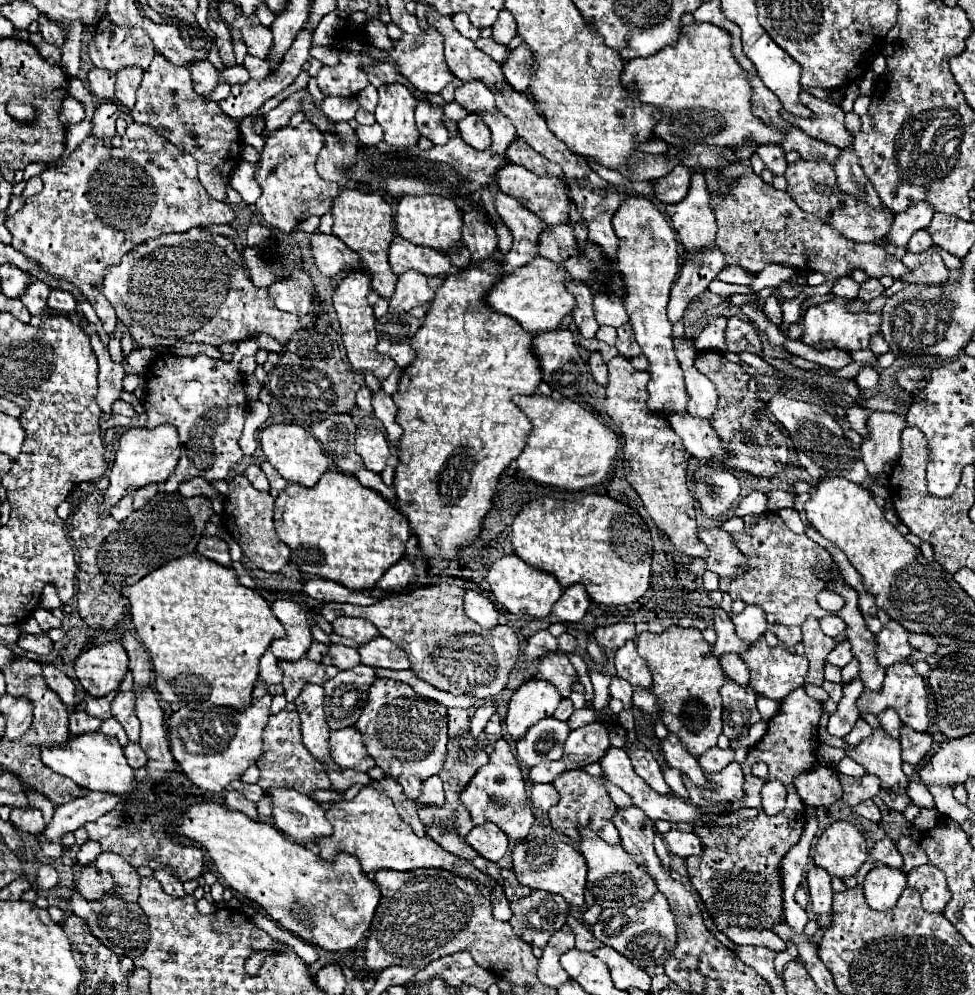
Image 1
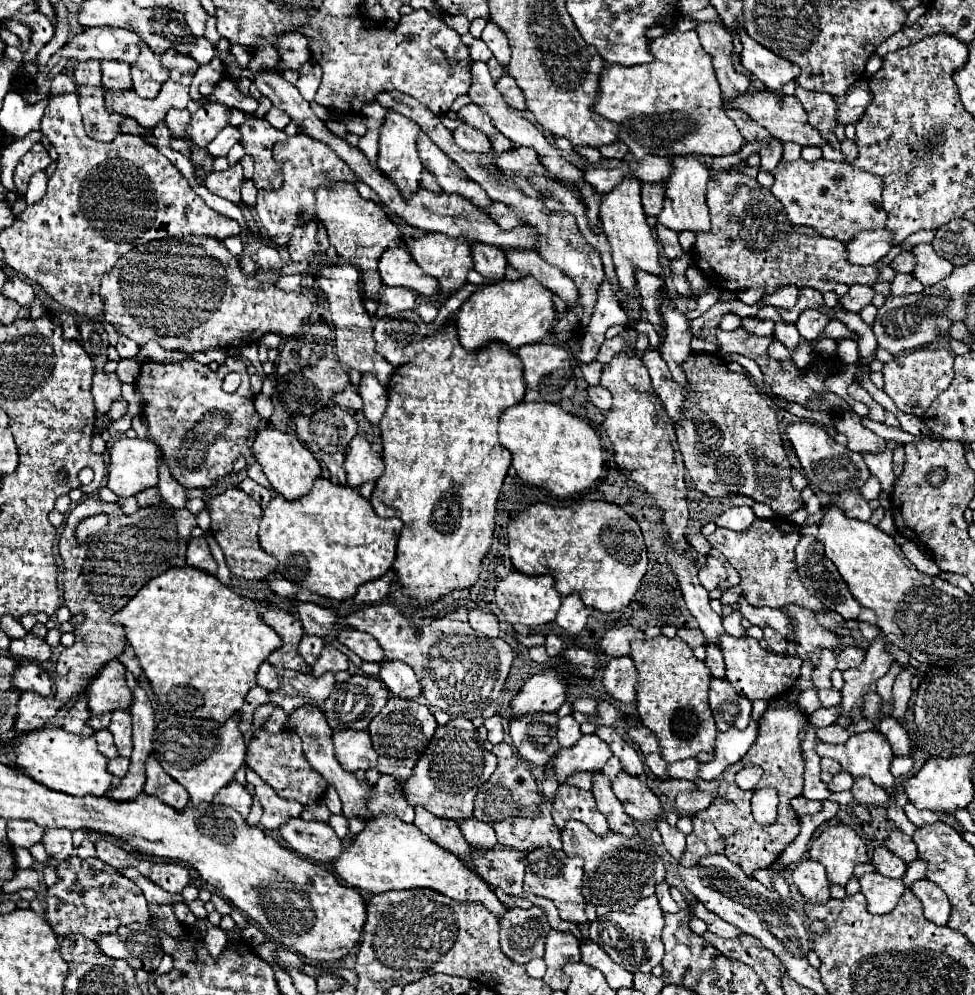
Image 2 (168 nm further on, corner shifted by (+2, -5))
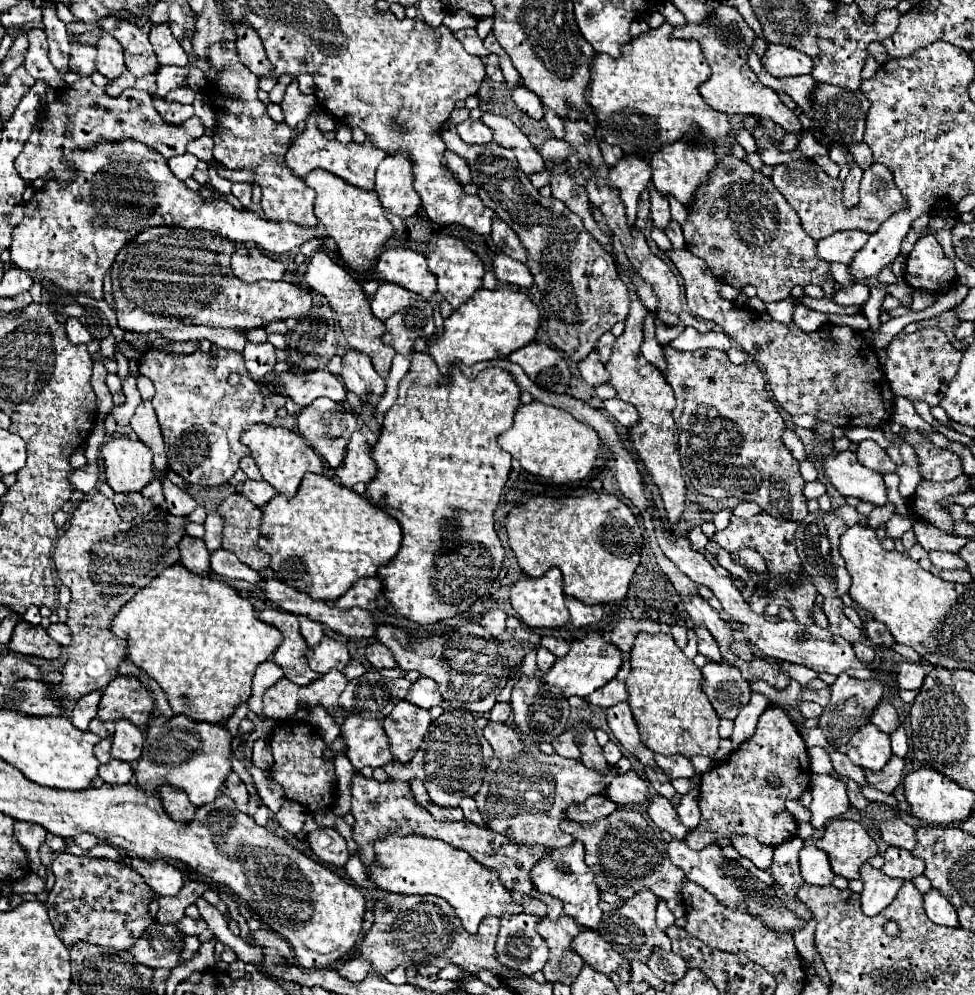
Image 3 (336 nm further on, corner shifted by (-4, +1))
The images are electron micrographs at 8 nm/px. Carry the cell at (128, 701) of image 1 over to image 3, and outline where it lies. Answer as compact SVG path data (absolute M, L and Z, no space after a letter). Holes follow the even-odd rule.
M127 719L115 721L115 733L113 733L113 747L111 755L119 761L133 763L141 757L143 747L143 733L137 725L133 725Z

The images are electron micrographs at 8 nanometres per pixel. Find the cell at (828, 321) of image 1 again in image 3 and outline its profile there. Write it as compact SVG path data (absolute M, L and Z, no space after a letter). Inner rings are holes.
M797 305L795 307L795 313L793 313L793 321L805 333L813 333L815 329L819 329L821 325L827 323L827 315L825 313L819 313L815 309L809 309L805 305Z

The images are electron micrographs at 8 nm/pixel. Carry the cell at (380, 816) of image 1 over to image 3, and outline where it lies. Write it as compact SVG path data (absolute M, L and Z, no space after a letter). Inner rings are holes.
M389 833L387 837L379 837L375 843L375 861L367 867L369 871L369 879L385 891L391 893L415 893L415 895L439 895L443 897L449 905L455 907L457 917L463 921L465 929L469 933L475 933L481 919L485 915L493 915L493 917L503 917L503 915L511 915L511 913L521 913L523 907L519 903L515 903L509 895L509 891L499 883L497 873L491 869L485 869L483 865L479 865L475 859L469 857L469 853L455 849L439 839L431 839L431 837L419 837L415 833L411 835L401 835L401 833Z

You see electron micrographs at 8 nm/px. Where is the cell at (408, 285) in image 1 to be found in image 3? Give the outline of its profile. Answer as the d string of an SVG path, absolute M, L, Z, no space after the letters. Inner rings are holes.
M381 283L377 293L371 297L371 311L377 319L385 321L393 313L405 309L411 303L411 291L395 283Z

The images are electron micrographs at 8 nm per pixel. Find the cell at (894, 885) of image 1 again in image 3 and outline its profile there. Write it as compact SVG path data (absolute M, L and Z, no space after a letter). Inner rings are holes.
M869 863L861 867L861 879L863 879L861 909L869 917L879 915L897 897L897 891L905 883L905 881L887 877L881 869L875 869Z

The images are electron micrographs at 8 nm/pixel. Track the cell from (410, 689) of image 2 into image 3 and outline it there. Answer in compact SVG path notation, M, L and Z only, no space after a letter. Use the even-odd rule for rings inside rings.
M419 677L417 681L411 683L411 693L407 693L407 701L411 701L413 705L431 709L435 705L441 705L441 695L437 691L437 683L429 677Z

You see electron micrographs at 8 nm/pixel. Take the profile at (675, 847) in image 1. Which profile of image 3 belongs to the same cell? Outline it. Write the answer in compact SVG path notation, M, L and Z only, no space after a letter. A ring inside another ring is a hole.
M661 795L651 797L651 799L649 799L649 809L647 809L647 813L649 813L651 821L653 821L659 829L667 831L673 839L679 839L679 841L685 839L685 835L687 835L689 829L681 823L675 807L673 807L665 797L661 797Z

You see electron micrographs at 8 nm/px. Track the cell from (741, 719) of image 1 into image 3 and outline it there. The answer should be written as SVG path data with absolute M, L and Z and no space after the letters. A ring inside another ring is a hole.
M707 663L703 669L703 691L713 709L723 719L735 719L739 709L751 699L749 681L745 681L735 665Z

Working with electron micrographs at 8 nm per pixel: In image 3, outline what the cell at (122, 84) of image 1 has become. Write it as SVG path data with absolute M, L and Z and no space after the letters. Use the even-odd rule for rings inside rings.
M103 33L97 43L97 51L97 71L101 75L105 75L107 79L115 79L125 71L125 53L119 41L115 41L115 37Z

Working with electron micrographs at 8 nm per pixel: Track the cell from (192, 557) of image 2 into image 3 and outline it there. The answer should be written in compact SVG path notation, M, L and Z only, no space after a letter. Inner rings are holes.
M183 537L179 543L179 551L181 551L181 563L197 573L197 575L209 575L211 573L211 563L209 557L211 553L207 551L203 539L195 539L195 537Z

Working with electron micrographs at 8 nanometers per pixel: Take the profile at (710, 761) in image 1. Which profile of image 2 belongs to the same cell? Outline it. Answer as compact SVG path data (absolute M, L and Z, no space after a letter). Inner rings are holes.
M683 759L683 761L677 761L677 763L671 763L667 767L667 777L669 779L697 779L697 767L699 767L699 761L697 759Z

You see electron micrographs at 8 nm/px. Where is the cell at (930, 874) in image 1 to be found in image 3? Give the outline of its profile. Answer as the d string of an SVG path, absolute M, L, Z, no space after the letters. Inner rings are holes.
M937 889L927 891L923 897L925 897L927 917L929 917L933 923L945 925L945 927L957 927L957 925L959 925L955 907L953 907L953 905L947 901L947 897L943 897Z

